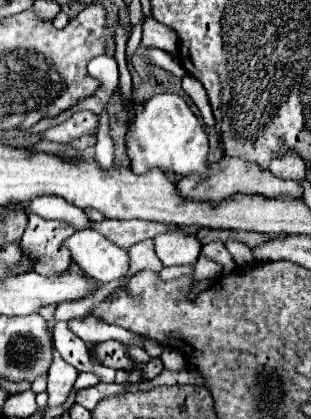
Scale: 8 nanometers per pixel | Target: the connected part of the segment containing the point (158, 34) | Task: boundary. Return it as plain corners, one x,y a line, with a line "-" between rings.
152,16
146,18
146,22
144,22
142,42
146,46
154,46
154,48
160,48
170,54
178,52
178,34
172,28
156,22

